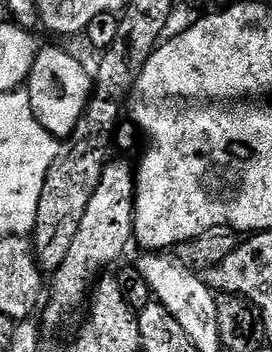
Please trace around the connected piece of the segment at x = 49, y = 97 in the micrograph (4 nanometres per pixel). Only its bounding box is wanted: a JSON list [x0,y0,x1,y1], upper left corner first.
[27,49,91,140]

